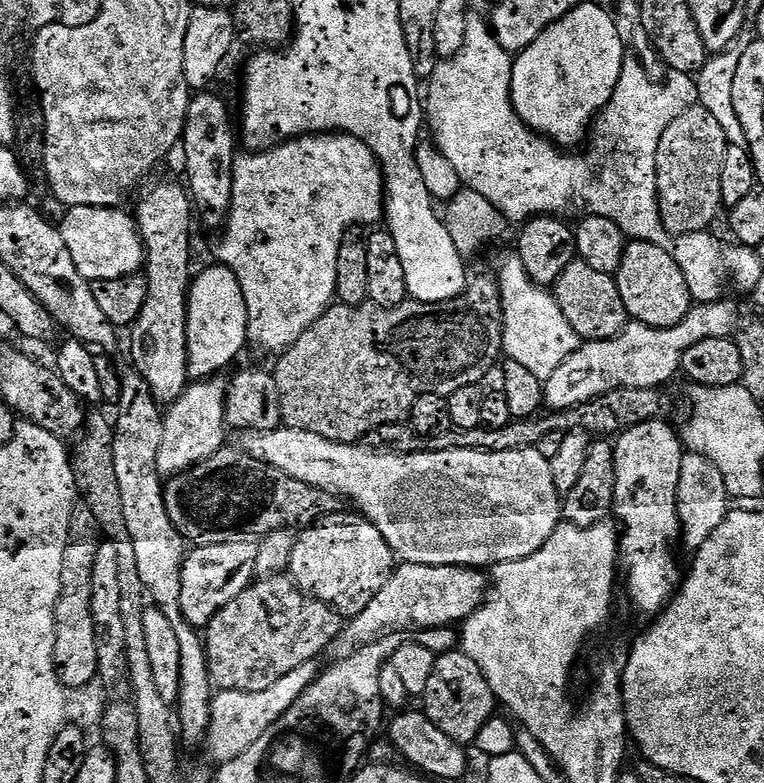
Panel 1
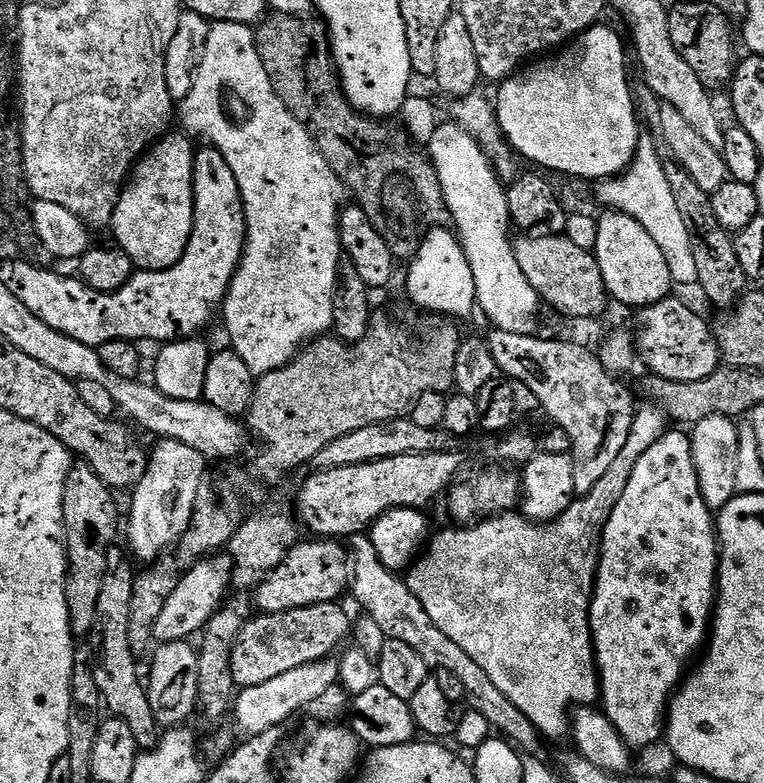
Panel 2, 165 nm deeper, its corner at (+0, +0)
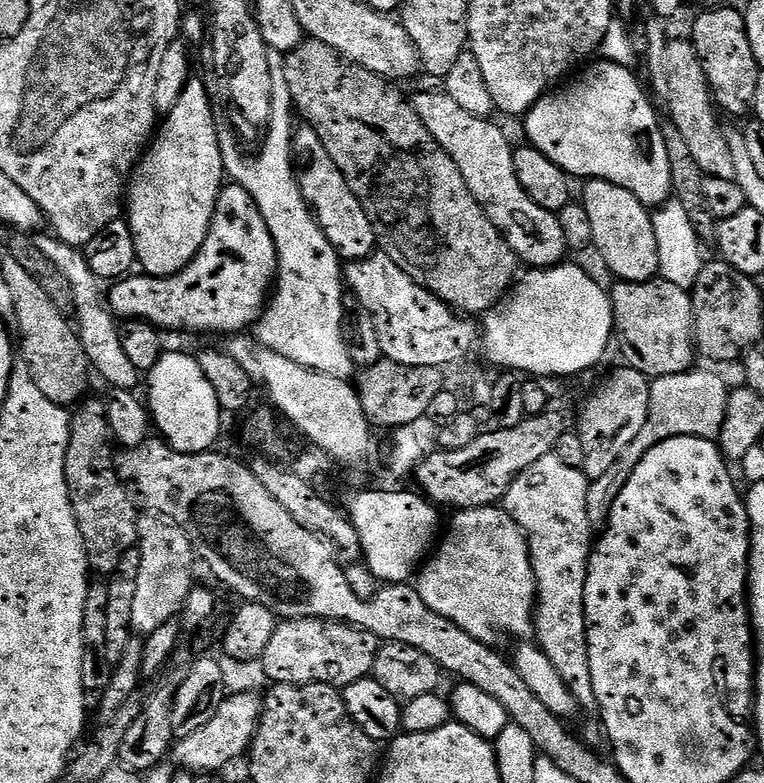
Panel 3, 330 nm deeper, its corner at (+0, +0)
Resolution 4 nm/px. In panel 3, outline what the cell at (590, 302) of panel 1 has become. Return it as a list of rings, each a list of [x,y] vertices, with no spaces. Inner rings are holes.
[[[439,91],[413,95],[412,106],[418,118],[422,118],[422,126],[426,126],[434,142],[438,142],[438,146],[442,146],[442,150],[450,154],[456,169],[462,173],[462,178],[466,178],[466,186],[470,186],[470,194],[474,194],[486,218],[490,218],[490,222],[494,222],[502,238],[506,238],[510,250],[514,250],[521,265],[528,264],[524,266],[529,269],[546,269],[561,263],[567,257],[564,255],[569,255],[570,249],[566,242],[566,234],[562,234],[560,217],[550,210],[542,210],[542,206],[538,206],[538,202],[534,202],[534,198],[530,198],[530,194],[522,190],[522,182],[518,182],[518,174],[514,170],[514,144],[508,141],[507,134],[495,124],[495,119],[470,114],[467,110],[462,110],[462,106],[458,106],[458,102],[454,102],[454,98],[450,98],[447,91]]]

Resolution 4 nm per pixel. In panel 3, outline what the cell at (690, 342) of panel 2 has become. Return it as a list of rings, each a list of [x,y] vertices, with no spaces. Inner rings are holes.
[[[663,278],[641,284],[621,280],[613,285],[610,288],[612,323],[615,339],[620,339],[623,363],[649,378],[693,371],[698,349],[689,289],[674,286],[674,282]]]

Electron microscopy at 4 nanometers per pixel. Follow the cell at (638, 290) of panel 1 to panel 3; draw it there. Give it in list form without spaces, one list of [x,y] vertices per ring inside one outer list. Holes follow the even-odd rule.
[[[588,180],[585,185],[582,203],[590,217],[592,244],[600,251],[605,266],[616,275],[617,281],[641,284],[657,279],[660,271],[660,244],[654,234],[652,212],[621,184]]]

